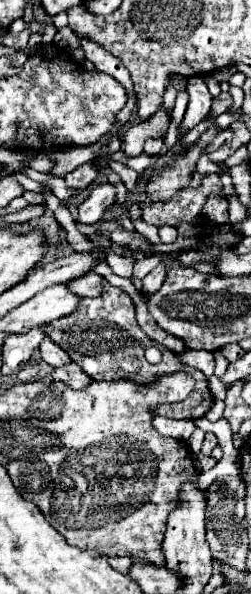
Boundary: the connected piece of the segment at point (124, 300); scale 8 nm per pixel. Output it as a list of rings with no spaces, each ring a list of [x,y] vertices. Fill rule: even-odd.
[[[104,283],[104,291],[100,297],[82,299],[82,303],[78,305],[78,311],[74,311],[74,315],[66,315],[46,327],[50,327],[50,339],[56,345],[60,345],[70,355],[70,359],[74,363],[78,363],[92,379],[98,379],[98,381],[134,379],[136,383],[150,383],[156,375],[162,375],[162,373],[184,371],[184,373],[192,375],[196,385],[194,385],[194,391],[188,395],[188,399],[184,399],[182,403],[156,407],[154,413],[162,415],[162,417],[170,417],[170,419],[202,417],[204,411],[208,411],[210,405],[214,403],[214,397],[208,389],[206,375],[202,371],[182,363],[178,359],[178,355],[166,347],[158,347],[162,351],[162,361],[158,365],[148,363],[144,357],[144,351],[148,347],[156,347],[156,343],[152,339],[146,339],[146,333],[138,327],[136,319],[132,317],[132,311],[134,311],[132,299],[118,287]]]

